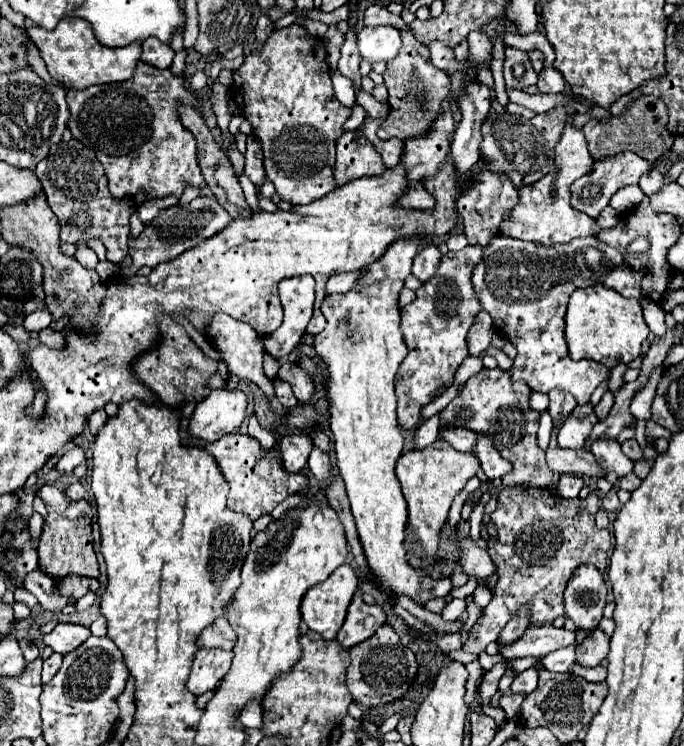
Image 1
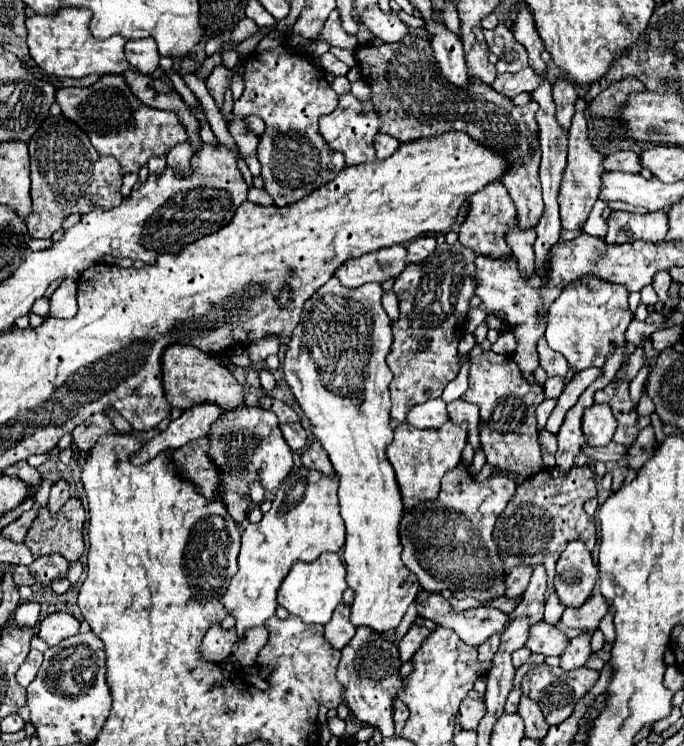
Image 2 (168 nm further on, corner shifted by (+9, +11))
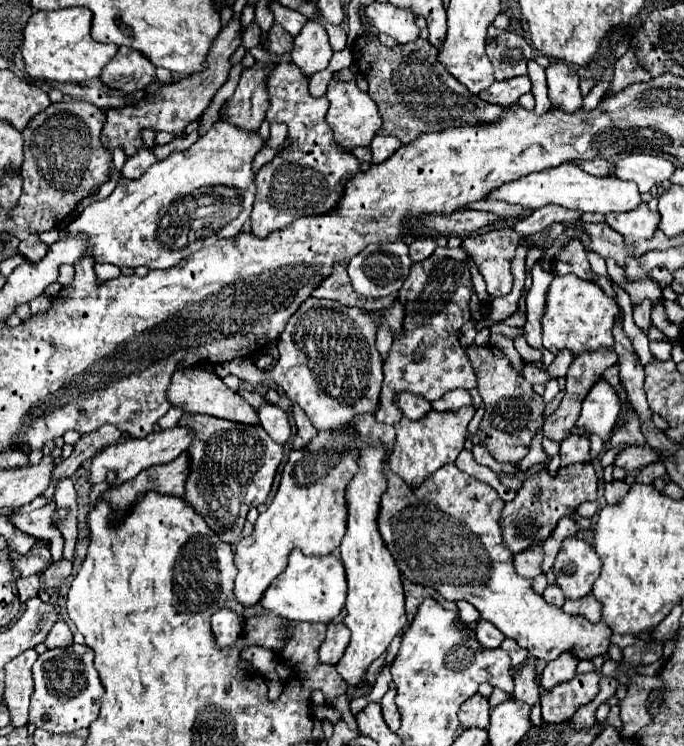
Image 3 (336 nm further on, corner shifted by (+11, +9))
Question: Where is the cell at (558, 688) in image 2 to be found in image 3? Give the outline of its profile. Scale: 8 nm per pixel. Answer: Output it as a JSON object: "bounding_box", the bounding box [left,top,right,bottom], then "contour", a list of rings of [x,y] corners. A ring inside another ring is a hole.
{"bounding_box":[535,672,599,724],"contour":[[[589,672],[589,674],[577,674],[573,680],[555,684],[551,690],[541,686],[541,680],[535,678],[535,684],[539,684],[541,692],[541,712],[543,720],[547,724],[561,724],[567,722],[573,712],[589,704],[597,692],[599,692],[599,674]]]}

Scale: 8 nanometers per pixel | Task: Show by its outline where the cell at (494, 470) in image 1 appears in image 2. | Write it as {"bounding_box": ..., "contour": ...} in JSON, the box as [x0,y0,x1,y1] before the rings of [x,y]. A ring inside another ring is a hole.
{"bounding_box":[447,400,479,448],"contour":[[[453,400],[447,404],[447,412],[453,424],[469,424],[469,442],[473,448],[479,448],[479,406],[465,400]]]}

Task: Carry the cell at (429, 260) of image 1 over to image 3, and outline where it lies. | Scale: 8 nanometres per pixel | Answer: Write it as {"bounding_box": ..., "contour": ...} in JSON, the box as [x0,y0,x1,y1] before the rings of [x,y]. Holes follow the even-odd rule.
{"bounding_box":[409,236,437,262],"contour":[[[433,236],[415,238],[415,240],[409,244],[409,256],[411,256],[413,262],[421,262],[421,260],[429,258],[435,248],[437,248],[437,242],[435,242]]]}

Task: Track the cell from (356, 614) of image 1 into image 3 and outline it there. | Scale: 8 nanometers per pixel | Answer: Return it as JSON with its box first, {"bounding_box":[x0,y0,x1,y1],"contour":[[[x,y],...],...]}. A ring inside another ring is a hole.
{"bounding_box":[319,622,351,664],"contour":[[[329,622],[327,624],[327,638],[321,644],[321,648],[319,648],[321,662],[337,664],[341,660],[345,648],[347,648],[347,644],[349,644],[349,636],[351,634],[349,634],[349,630],[345,628],[343,622],[339,622],[339,624]]]}

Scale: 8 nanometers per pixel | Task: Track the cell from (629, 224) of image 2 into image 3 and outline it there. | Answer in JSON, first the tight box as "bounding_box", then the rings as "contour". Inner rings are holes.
{"bounding_box":[605,204,659,244],"contour":[[[645,204],[639,206],[639,210],[623,212],[623,214],[605,214],[605,222],[619,232],[627,244],[633,244],[641,238],[653,238],[657,226],[659,226],[659,212],[651,212]]]}

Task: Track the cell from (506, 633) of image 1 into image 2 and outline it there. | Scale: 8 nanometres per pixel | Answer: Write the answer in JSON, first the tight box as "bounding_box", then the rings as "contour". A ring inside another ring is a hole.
{"bounding_box":[507,566,533,598],"contour":[[[515,566],[509,574],[507,574],[507,598],[517,598],[519,594],[525,592],[529,578],[533,574],[533,568],[523,568],[523,566]]]}

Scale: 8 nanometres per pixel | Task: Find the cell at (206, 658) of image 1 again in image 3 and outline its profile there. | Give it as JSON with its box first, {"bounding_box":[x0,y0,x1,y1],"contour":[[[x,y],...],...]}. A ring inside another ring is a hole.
{"bounding_box":[211,608,241,648],"contour":[[[227,608],[217,610],[211,616],[211,630],[219,648],[233,646],[233,642],[237,642],[237,638],[241,636],[241,624],[237,620],[237,614]]]}

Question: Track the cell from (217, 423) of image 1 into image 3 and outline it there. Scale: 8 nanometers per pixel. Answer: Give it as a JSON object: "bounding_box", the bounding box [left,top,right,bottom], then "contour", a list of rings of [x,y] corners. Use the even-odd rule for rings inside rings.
{"bounding_box":[89,426,195,484],"contour":[[[175,426],[175,428],[169,428],[169,430],[161,430],[161,432],[153,432],[145,438],[127,438],[123,442],[117,442],[117,444],[111,444],[107,448],[103,448],[93,460],[91,460],[91,472],[89,472],[89,480],[91,484],[97,484],[97,482],[103,482],[105,480],[105,474],[109,470],[115,470],[117,472],[117,478],[115,478],[115,484],[121,484],[129,478],[135,478],[141,470],[145,468],[151,468],[151,466],[157,466],[157,464],[167,464],[167,462],[173,462],[181,452],[185,452],[189,448],[189,444],[193,442],[193,436],[195,432],[191,428],[185,428],[185,426]]]}

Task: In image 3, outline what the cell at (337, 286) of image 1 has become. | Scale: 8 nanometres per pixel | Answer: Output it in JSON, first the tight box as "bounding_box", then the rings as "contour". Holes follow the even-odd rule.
{"bounding_box":[347,242,411,296],"contour":[[[389,242],[389,244],[369,244],[357,258],[351,258],[347,264],[347,272],[353,284],[353,290],[363,294],[363,296],[389,296],[397,294],[409,274],[411,268],[411,258],[409,258],[409,248],[405,242]]]}

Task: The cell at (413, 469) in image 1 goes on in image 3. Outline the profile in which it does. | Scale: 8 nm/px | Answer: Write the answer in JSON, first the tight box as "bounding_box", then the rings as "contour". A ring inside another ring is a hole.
{"bounding_box":[389,406,475,488],"contour":[[[467,406],[465,410],[457,410],[453,414],[441,414],[433,410],[429,418],[423,418],[421,422],[413,422],[409,418],[401,418],[401,422],[395,424],[395,444],[391,448],[389,456],[389,468],[401,476],[411,488],[419,488],[433,472],[437,472],[441,466],[455,462],[459,452],[463,450],[463,442],[467,438],[467,426],[475,414],[473,406]]]}

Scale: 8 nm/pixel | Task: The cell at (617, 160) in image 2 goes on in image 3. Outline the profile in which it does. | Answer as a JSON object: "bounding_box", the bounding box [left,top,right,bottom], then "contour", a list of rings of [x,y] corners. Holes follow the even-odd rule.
{"bounding_box":[579,160,613,176],"contour":[[[585,160],[585,162],[579,162],[579,166],[593,176],[605,176],[613,172],[613,164],[609,160]]]}

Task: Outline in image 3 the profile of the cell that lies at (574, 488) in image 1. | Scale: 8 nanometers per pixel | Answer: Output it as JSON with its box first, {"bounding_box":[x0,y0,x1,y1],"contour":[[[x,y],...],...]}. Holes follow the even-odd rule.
{"bounding_box":[561,434,589,466],"contour":[[[569,434],[561,440],[561,466],[569,466],[575,462],[589,462],[589,438]]]}

